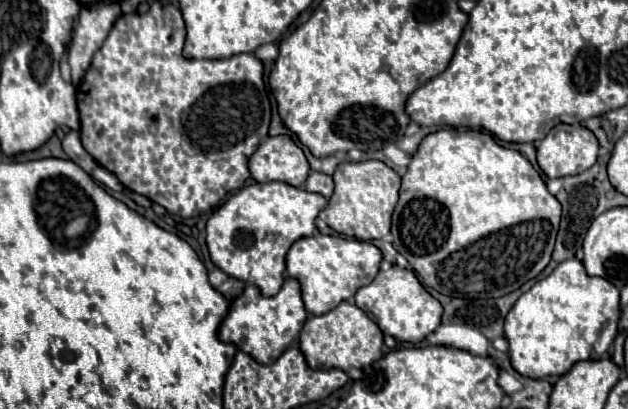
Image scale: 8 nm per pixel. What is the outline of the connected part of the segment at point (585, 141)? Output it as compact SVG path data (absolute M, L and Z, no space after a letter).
M556 125L538 147L538 165L546 177L584 173L596 163L598 141L582 125Z

